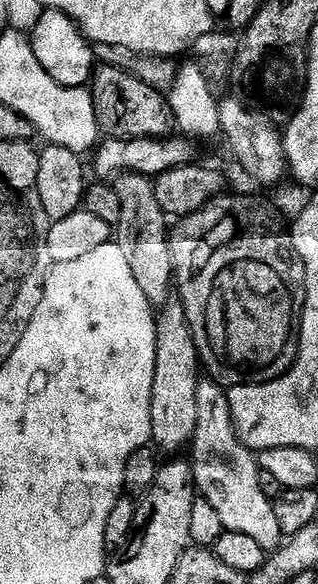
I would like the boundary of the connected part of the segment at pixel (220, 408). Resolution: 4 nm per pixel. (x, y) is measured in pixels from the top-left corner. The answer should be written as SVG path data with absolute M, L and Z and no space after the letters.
M210 379L200 380L197 407L197 431L193 442L196 490L202 500L213 503L226 532L241 531L241 535L250 535L254 541L261 543L263 549L278 550L285 534L281 531L281 523L277 523L274 504L265 491L261 491L256 454L246 449L237 435L233 415L229 411L227 389Z

